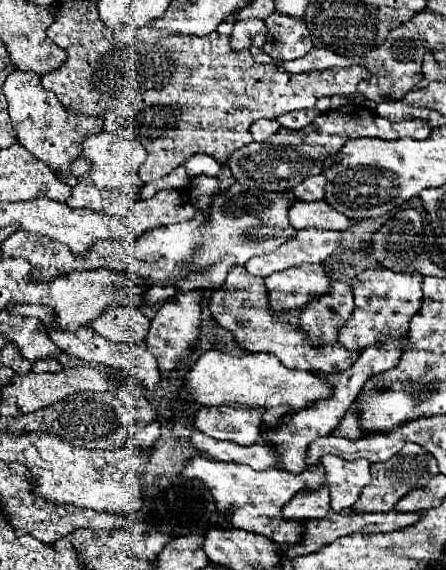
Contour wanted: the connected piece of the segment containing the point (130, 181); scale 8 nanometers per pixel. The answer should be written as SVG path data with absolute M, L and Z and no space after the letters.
M95 133L83 141L81 157L91 163L91 181L99 189L115 189L123 193L139 193L143 187L143 181L139 179L139 167L147 159L147 151L141 145L141 141L123 141L109 133Z

